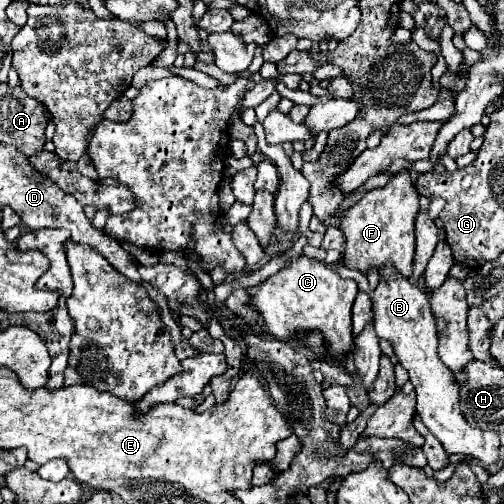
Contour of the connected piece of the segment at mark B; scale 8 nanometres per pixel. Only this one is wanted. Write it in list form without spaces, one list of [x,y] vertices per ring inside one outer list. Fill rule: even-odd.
[[[390,262],[382,264],[380,284],[376,290],[369,287],[368,280],[359,270],[349,269],[345,266],[334,264],[332,268],[345,279],[353,279],[358,285],[359,291],[370,295],[374,304],[374,328],[380,338],[386,338],[392,342],[394,354],[398,356],[398,362],[408,370],[410,382],[416,388],[418,394],[418,416],[426,424],[426,428],[436,434],[436,438],[442,442],[444,450],[448,454],[464,454],[468,458],[480,460],[484,466],[492,466],[498,462],[498,448],[500,438],[492,430],[480,430],[466,422],[464,414],[460,412],[460,384],[456,382],[450,368],[440,360],[438,356],[438,332],[436,332],[436,320],[430,312],[428,294],[422,292],[422,288],[416,288],[408,278],[404,278]]]

